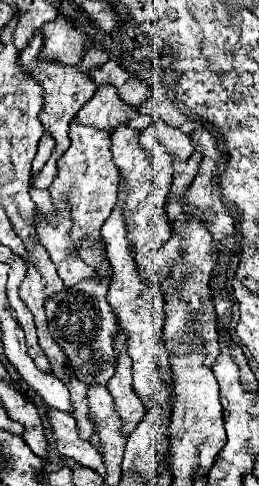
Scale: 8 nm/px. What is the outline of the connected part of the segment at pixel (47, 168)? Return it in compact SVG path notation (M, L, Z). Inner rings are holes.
M43 34L35 36L33 38L33 44L29 44L23 52L21 52L21 58L19 58L19 64L21 68L25 68L25 72L29 72L31 76L37 76L37 80L41 80L41 88L43 88L43 108L41 108L41 124L43 128L49 132L49 136L53 136L55 140L55 148L53 148L53 154L49 156L47 164L39 170L39 174L35 174L31 178L31 186L33 188L39 188L39 190L47 190L53 182L53 178L57 176L57 160L59 156L69 148L71 140L69 140L69 124L71 120L75 118L75 114L89 102L89 98L93 96L93 92L97 90L93 86L93 80L81 70L77 72L77 68L73 66L63 66L63 64L55 64L55 62L41 62L37 60L37 54L43 46Z

